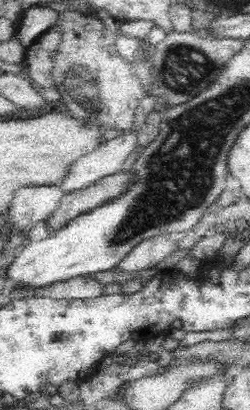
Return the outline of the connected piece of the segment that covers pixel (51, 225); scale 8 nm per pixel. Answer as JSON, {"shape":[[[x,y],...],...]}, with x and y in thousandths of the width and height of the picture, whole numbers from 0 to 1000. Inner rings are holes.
{"shape":[[[532,407],[520,417],[476,415],[332,461],[256,473],[236,505],[188,537],[188,556],[208,568],[340,517],[484,485],[548,444],[552,427]]]}

